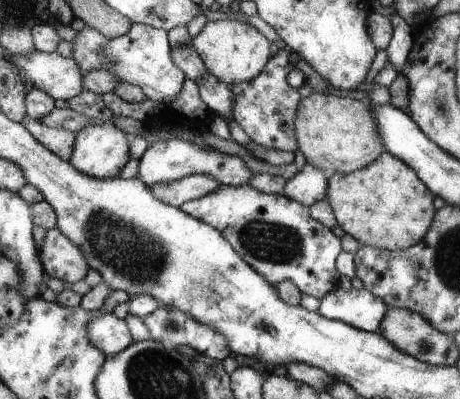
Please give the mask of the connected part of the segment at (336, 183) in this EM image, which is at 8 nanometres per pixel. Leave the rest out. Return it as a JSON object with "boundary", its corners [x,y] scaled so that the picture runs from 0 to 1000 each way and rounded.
{"boundary":[[[846,383],[815,396],[804,416],[761,436],[715,436],[711,501],[728,534],[733,564],[750,586],[798,617],[828,627],[880,627],[917,607],[950,534],[943,486],[909,446],[907,431]]]}

